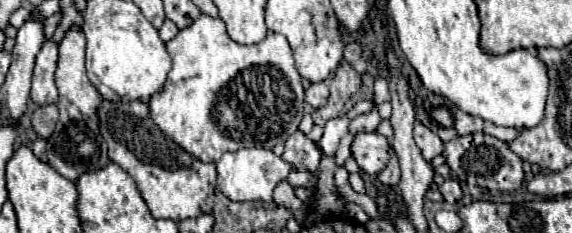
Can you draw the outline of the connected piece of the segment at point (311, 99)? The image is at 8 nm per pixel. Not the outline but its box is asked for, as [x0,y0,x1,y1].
[306,83,328,109]

